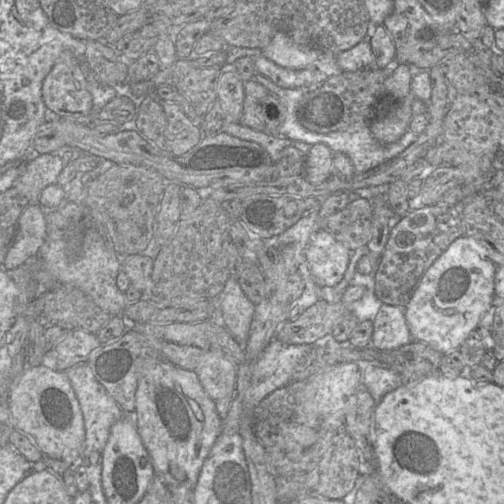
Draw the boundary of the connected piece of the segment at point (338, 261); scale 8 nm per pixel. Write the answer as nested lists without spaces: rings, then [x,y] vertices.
[[[326,229],[311,237],[305,252],[311,277],[319,287],[337,285],[349,264],[350,250]]]

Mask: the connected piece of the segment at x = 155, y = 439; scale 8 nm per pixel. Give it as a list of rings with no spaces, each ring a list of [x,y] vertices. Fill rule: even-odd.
[[[162,359],[155,365],[145,368],[139,377],[133,418],[150,455],[155,474],[165,483],[178,502],[183,502],[186,495],[194,494],[203,463],[221,432],[222,419],[216,411],[214,401],[206,394],[194,371],[180,368]]]

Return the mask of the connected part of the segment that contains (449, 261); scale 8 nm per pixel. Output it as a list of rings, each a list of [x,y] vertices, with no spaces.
[[[462,235],[431,264],[420,278],[404,306],[405,318],[412,339],[426,343],[441,354],[457,350],[469,333],[476,329],[494,295],[496,265],[485,255],[475,238]]]

